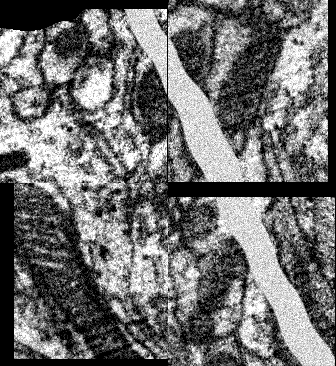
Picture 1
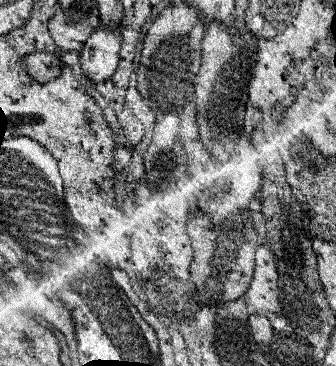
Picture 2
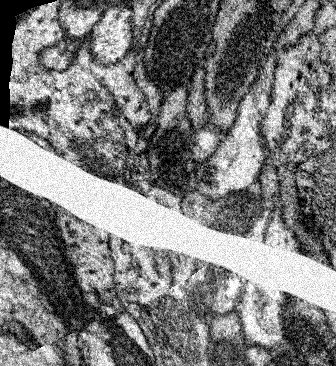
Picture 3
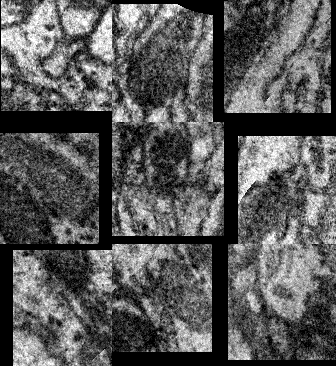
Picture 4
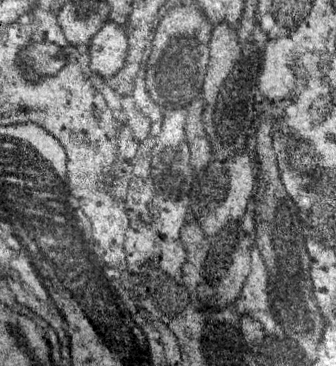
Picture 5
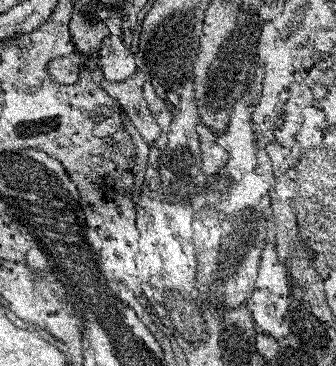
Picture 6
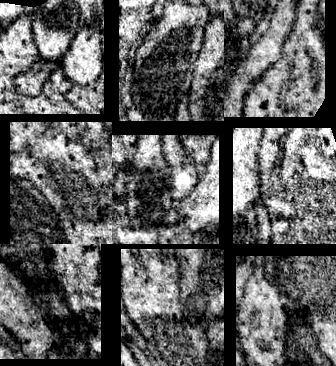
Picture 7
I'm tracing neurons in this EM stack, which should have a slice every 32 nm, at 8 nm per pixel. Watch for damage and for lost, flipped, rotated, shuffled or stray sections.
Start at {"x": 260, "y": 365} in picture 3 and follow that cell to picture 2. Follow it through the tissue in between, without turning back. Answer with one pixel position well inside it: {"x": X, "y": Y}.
{"x": 263, "y": 331}

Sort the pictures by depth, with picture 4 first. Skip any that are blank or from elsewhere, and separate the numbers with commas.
4, 7, 3, 6, 1, 2, 5

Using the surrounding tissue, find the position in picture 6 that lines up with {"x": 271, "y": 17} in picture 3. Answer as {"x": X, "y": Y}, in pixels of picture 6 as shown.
{"x": 261, "y": 22}

